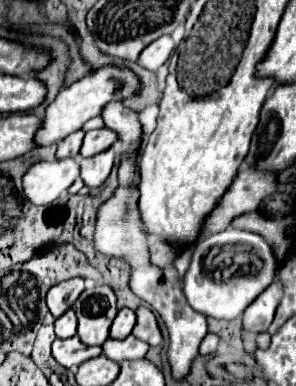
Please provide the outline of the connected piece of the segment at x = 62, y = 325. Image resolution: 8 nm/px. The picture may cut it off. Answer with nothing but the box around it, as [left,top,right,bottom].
[56,310,76,338]

